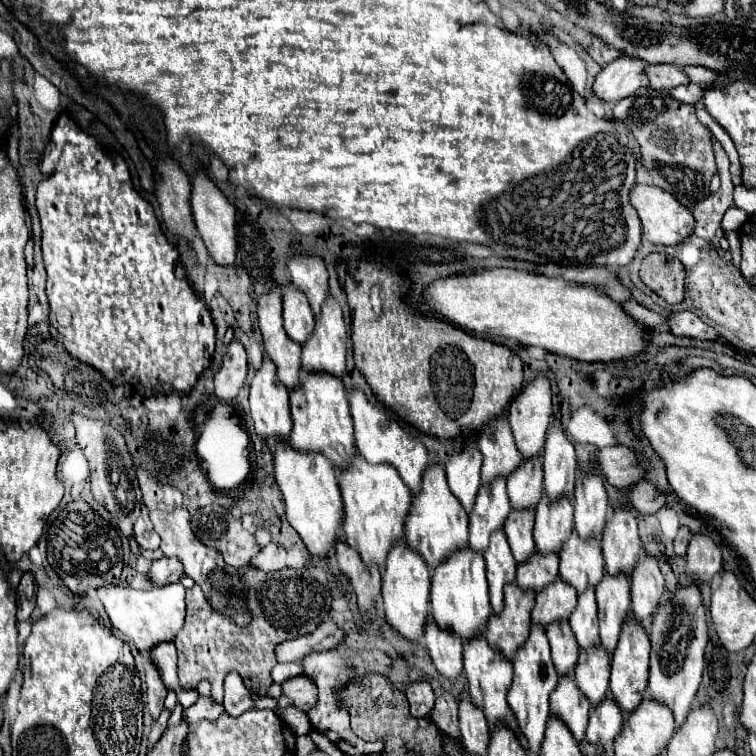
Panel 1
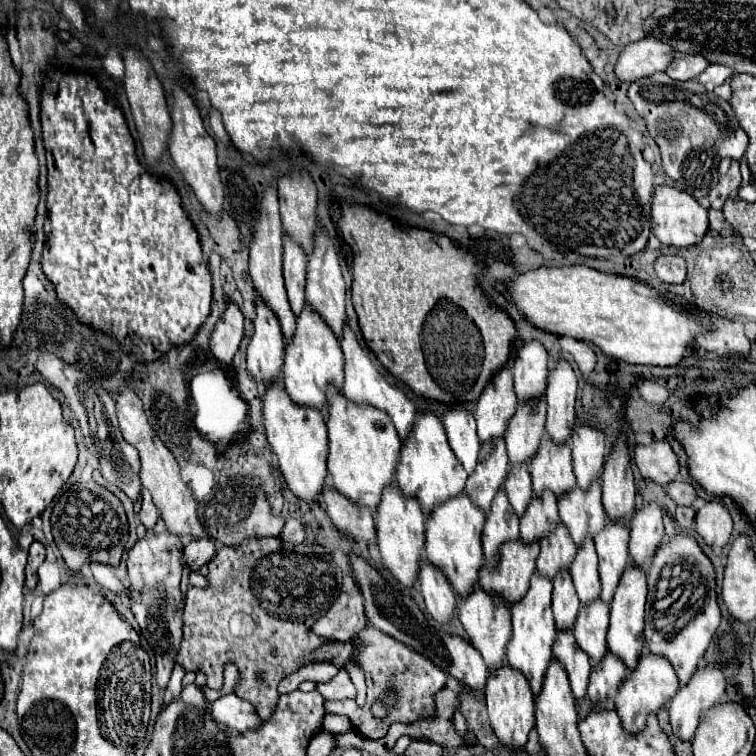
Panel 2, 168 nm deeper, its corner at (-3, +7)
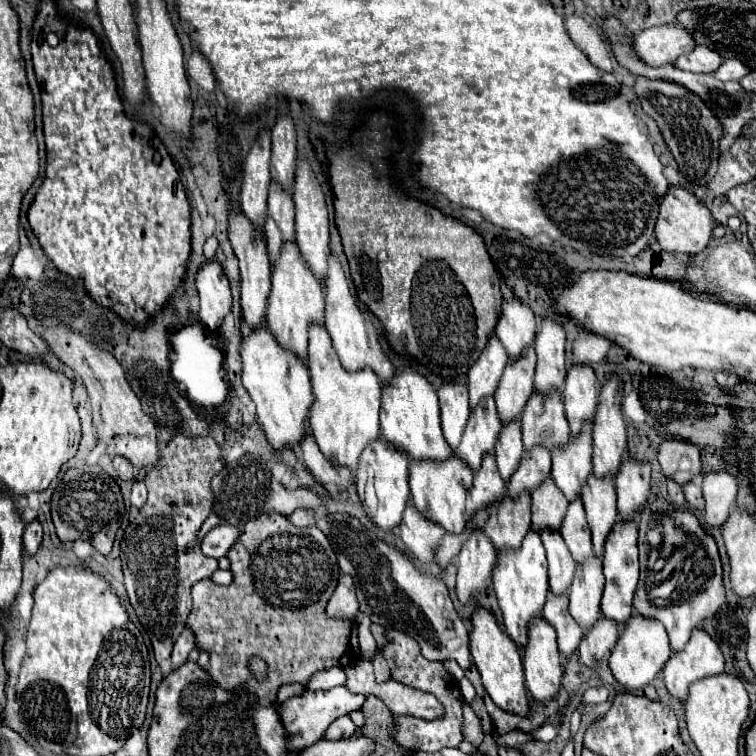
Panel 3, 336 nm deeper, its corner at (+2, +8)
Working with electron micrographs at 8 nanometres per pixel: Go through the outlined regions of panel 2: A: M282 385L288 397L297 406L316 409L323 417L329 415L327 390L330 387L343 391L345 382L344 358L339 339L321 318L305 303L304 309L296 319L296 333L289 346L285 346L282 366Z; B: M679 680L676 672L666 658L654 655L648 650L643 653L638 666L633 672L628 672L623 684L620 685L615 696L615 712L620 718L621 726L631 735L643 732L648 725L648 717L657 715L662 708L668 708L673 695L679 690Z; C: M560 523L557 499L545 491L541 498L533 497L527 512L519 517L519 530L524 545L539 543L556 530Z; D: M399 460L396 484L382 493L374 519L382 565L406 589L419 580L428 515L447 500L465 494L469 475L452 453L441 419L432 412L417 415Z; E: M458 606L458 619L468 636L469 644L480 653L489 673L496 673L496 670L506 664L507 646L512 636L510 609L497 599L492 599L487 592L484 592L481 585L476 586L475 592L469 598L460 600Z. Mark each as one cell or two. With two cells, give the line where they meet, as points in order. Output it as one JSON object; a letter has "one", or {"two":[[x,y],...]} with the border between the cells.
{"A":"one","B":"one","C":"one","D":{"two":[[397,484],[405,495],[412,496],[419,503],[420,508],[427,516]]},"E":"one"}

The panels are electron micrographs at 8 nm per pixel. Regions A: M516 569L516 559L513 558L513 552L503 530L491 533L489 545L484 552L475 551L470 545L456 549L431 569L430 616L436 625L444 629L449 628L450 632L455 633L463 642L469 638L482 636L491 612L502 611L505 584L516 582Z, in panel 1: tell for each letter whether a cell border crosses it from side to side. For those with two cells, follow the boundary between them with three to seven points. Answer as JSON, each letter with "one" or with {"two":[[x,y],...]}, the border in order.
{"A":{"two":[[483,552],[485,576],[492,611]]}}

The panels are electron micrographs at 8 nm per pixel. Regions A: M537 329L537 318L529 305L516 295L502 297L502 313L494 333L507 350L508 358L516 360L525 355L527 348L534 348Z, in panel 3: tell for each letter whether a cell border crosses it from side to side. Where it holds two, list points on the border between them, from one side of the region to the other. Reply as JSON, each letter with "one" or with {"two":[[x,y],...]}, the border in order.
{"A":"one"}

